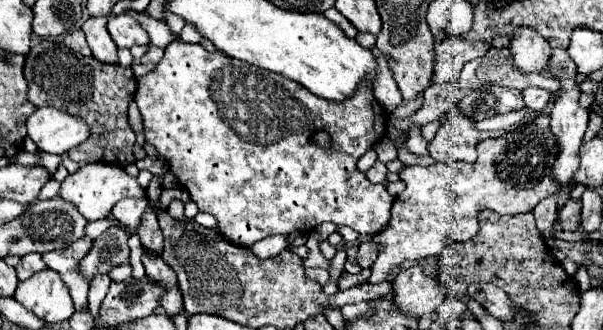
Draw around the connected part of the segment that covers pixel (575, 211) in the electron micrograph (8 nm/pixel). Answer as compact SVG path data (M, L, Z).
M568 200L560 208L556 222L560 224L562 230L572 232L572 230L578 230L580 228L580 208L582 208L582 204L578 200Z

